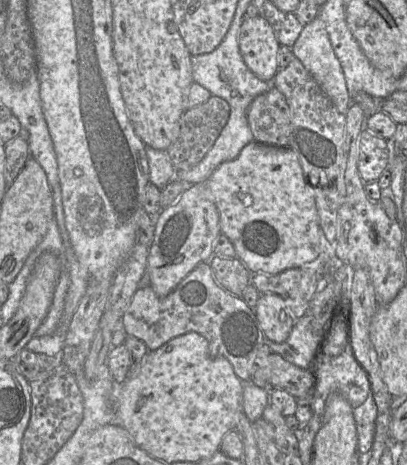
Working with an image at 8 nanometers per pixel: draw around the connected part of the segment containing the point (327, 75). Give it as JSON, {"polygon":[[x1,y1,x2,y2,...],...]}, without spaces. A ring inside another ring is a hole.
{"polygon":[[319,16,303,26,291,50,333,102,337,110,342,114,346,114,352,103,352,98,348,92,341,65,333,51,325,23]]}

